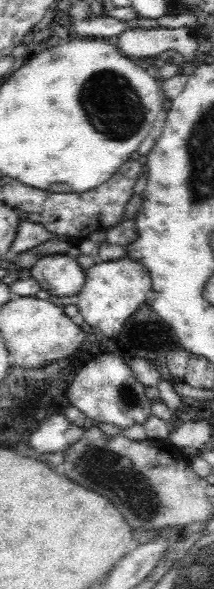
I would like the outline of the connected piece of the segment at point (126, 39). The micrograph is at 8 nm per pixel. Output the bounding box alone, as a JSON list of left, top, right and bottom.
[112,25,196,63]

